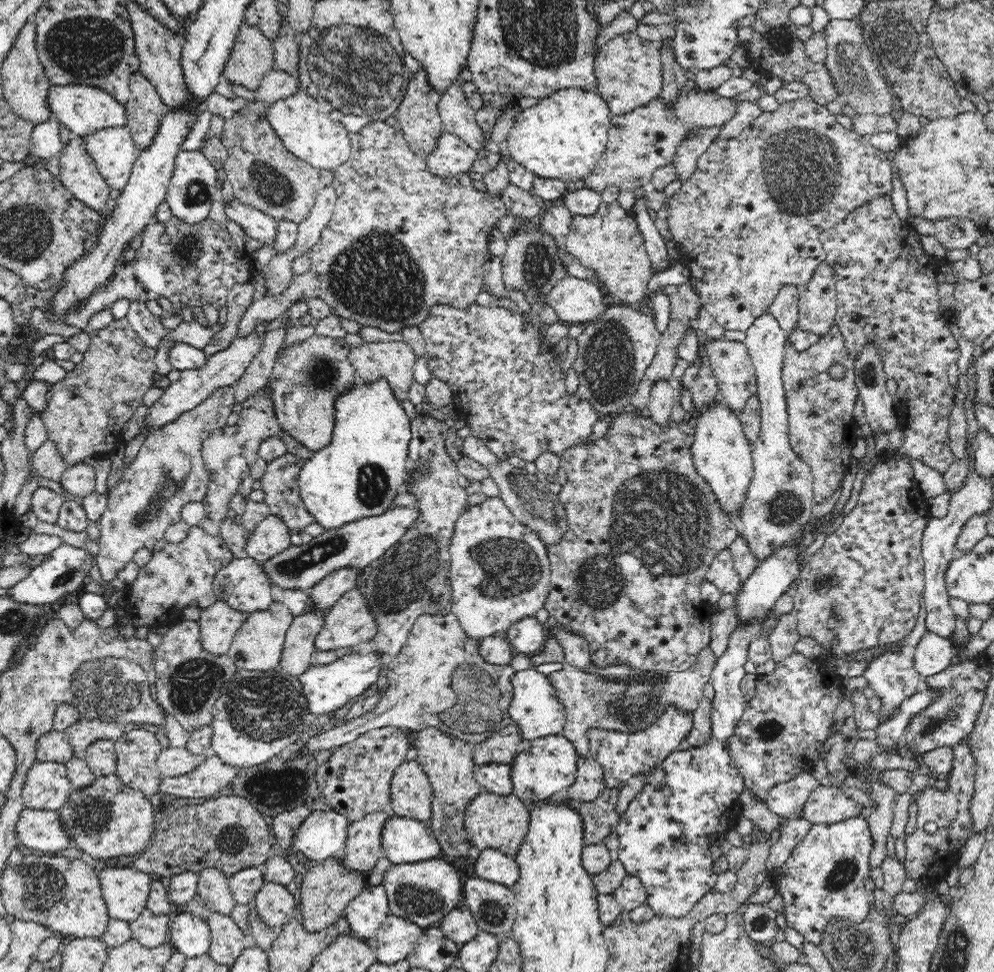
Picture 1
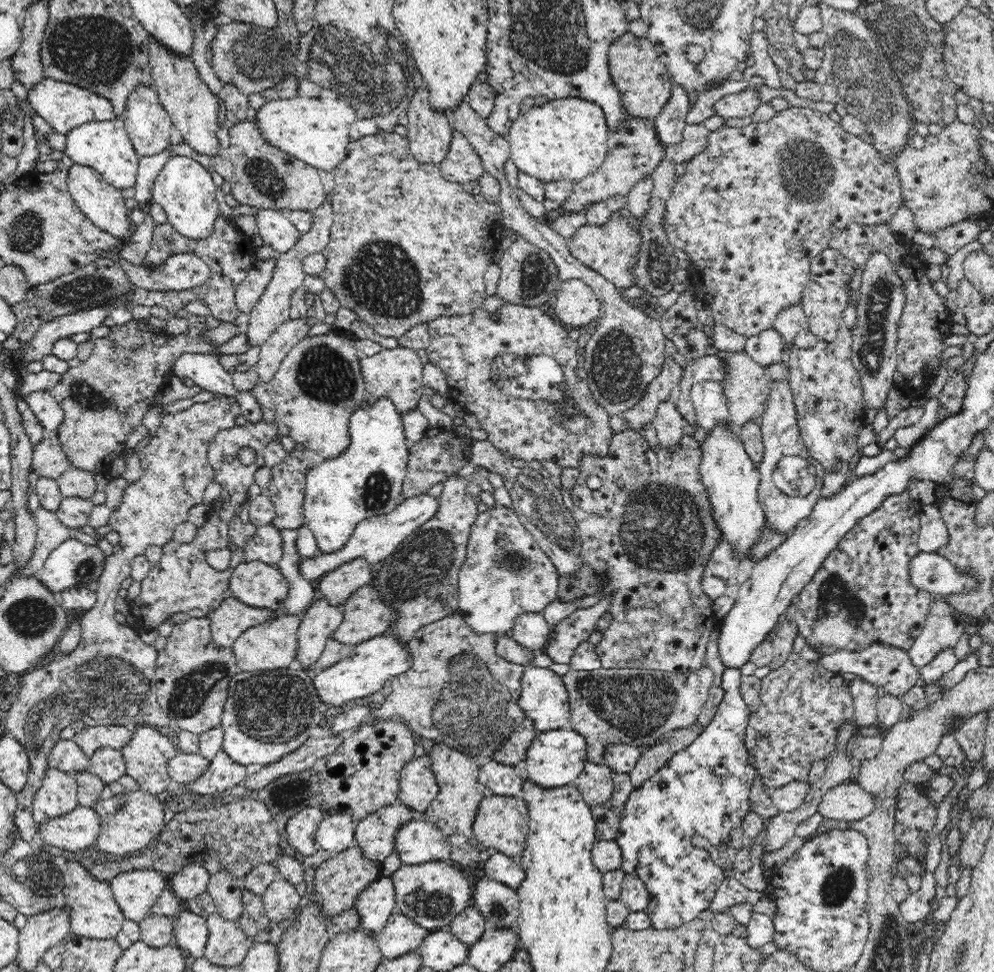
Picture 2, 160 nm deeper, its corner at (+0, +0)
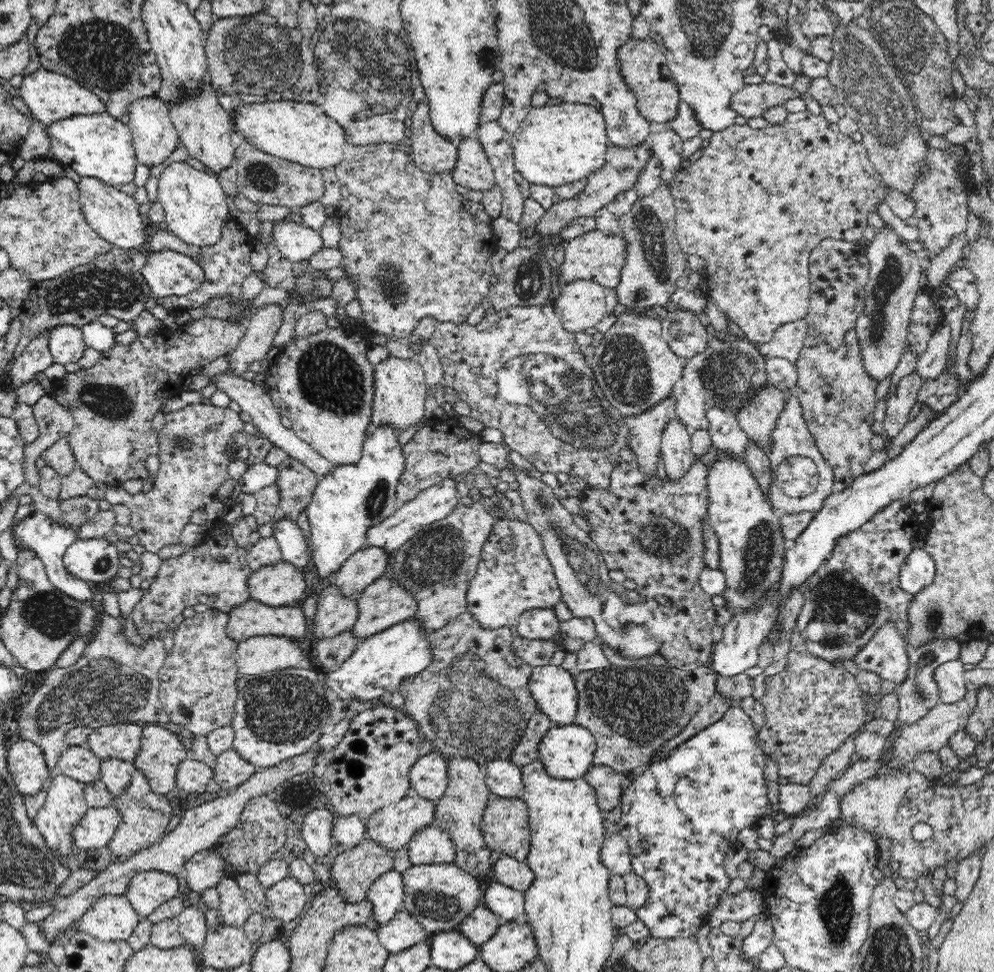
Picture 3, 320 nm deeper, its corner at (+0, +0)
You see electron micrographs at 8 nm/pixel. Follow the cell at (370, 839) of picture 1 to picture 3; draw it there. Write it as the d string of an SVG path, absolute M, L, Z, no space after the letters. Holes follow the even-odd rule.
M405 796L377 810L365 821L368 838L390 850L406 846L420 830L431 825L437 801L421 796Z

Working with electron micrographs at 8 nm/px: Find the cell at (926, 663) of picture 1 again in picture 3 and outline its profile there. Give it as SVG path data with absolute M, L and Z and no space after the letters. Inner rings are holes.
M959 659L946 662L934 670L934 680L938 682L940 689L940 703L958 704L966 700L968 687L966 687L964 671L964 664Z

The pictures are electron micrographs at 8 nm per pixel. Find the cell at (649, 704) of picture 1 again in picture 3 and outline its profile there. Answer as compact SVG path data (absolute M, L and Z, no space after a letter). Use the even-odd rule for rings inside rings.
M663 651L661 657L654 656L650 661L618 662L618 666L611 665L599 670L574 671L574 677L580 694L575 723L585 726L595 736L593 765L611 767L621 776L636 777L638 769L652 763L661 746L684 729L691 718L713 698L719 675L704 666L692 672L680 670L666 659Z

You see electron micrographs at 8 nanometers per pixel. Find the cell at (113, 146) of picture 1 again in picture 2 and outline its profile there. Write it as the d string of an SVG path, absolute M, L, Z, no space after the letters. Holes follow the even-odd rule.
M122 118L85 122L80 126L74 126L64 136L64 155L70 158L73 163L96 170L113 189L121 190L135 187L140 157L135 152L134 146L128 137Z

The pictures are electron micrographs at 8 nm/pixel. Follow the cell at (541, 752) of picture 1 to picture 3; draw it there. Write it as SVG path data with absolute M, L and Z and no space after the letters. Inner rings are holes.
M579 724L552 726L537 746L551 778L582 779L594 762L595 736Z

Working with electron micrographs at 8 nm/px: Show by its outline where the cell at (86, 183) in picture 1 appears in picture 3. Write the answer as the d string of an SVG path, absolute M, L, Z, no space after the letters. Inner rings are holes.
M82 178L77 186L86 221L98 235L110 242L113 247L122 250L136 251L147 248L150 233L144 229L146 216L140 214L139 206L132 195L124 194L120 188L112 187L96 178Z

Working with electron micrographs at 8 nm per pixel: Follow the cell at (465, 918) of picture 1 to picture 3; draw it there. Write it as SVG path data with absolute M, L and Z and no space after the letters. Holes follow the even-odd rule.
M478 906L462 921L458 930L480 948L494 936L497 928L502 924L499 918L485 906Z

